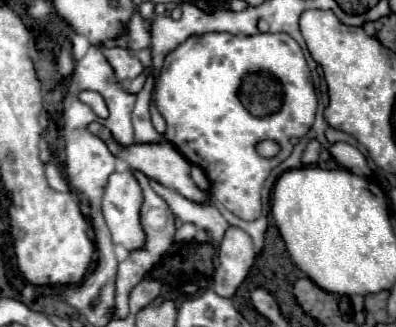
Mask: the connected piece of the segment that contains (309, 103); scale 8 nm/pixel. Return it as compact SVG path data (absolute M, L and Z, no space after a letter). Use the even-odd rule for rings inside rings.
M205 33L189 37L165 57L155 103L167 123L165 137L169 143L189 163L205 171L211 197L245 221L261 215L261 189L265 179L293 151L289 141L307 135L317 111L317 95L303 51L285 33L259 33L253 37ZM251 73L273 75L281 83L285 101L273 115L255 117L241 105L237 93L243 79ZM265 139L281 145L277 159L263 159L257 153L257 143Z

